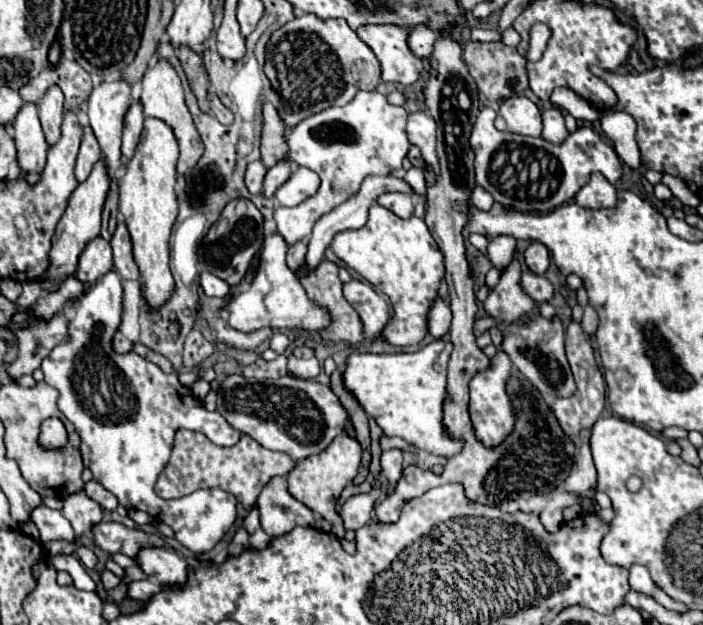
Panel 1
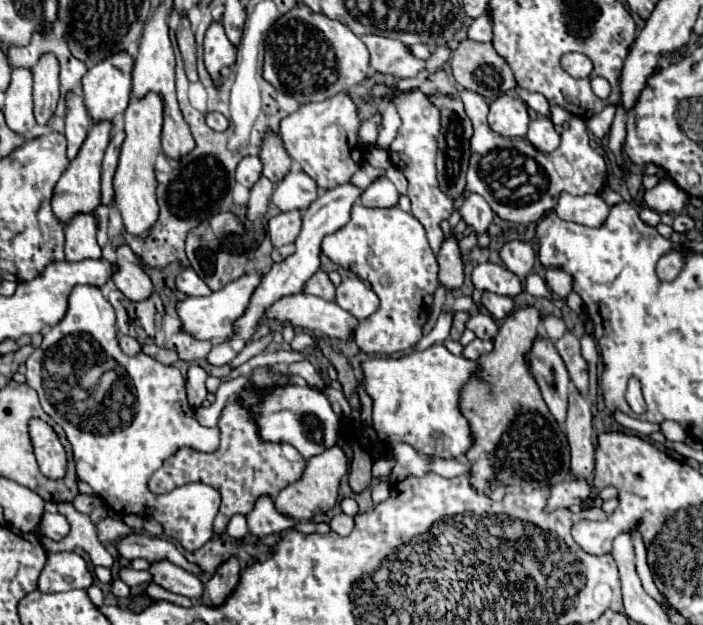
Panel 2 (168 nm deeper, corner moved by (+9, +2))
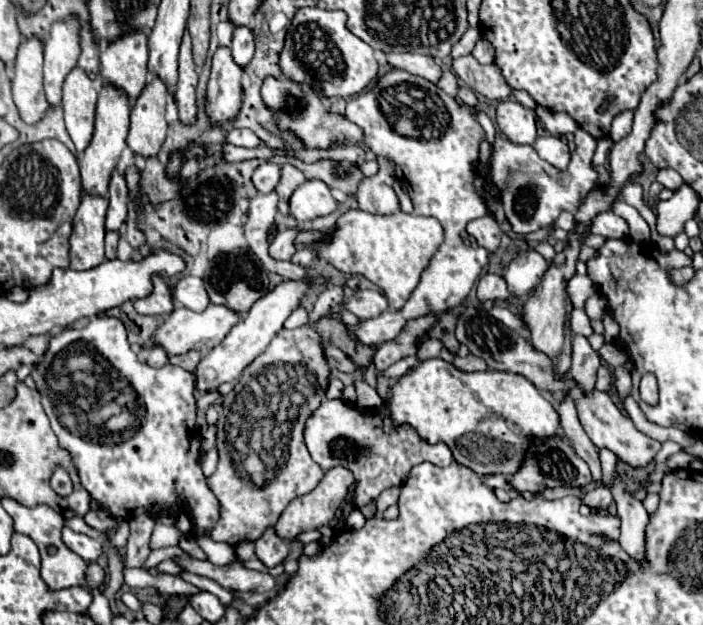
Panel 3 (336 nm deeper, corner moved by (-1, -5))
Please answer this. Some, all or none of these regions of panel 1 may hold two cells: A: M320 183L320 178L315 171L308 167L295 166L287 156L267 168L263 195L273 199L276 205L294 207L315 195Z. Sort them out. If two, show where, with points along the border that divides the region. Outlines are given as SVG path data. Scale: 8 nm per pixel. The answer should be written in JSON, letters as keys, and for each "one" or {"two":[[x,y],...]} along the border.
{"A":{"two":[[295,166],[289,176],[276,189],[272,196],[273,198]]}}

